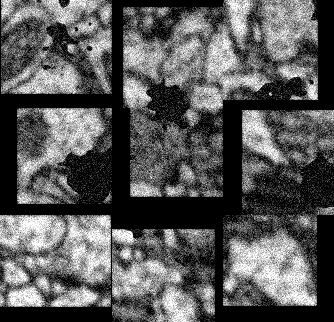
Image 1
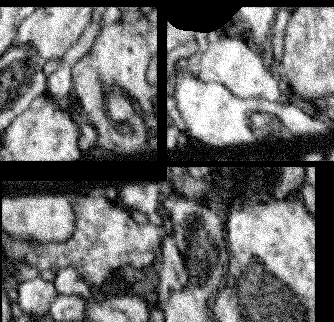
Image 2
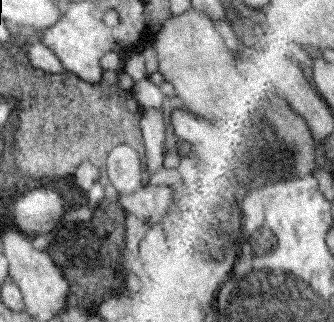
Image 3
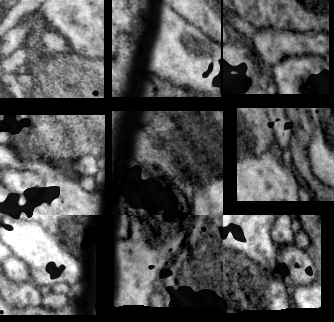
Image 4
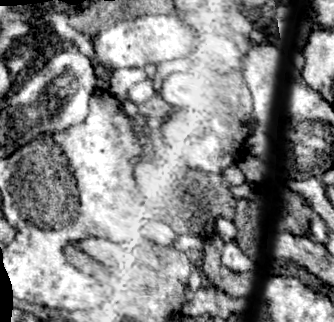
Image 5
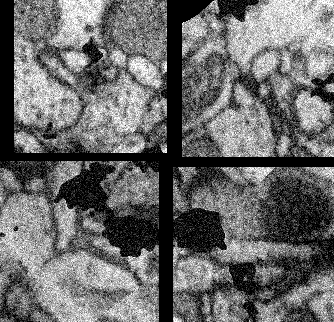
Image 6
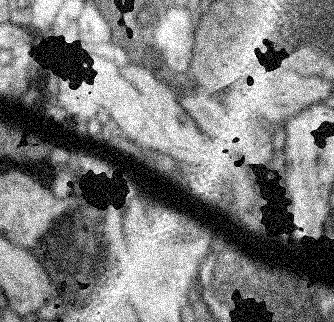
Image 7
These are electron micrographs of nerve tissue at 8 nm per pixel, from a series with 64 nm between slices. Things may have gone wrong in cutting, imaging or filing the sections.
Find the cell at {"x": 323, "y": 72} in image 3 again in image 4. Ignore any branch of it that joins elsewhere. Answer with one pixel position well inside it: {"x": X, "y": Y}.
{"x": 273, "y": 45}

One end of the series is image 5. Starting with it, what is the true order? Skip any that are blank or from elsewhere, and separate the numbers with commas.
5, 6, 1, 2, 4, 7, 3

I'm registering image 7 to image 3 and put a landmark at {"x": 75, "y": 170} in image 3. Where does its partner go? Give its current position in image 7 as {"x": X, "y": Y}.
{"x": 43, "y": 150}

